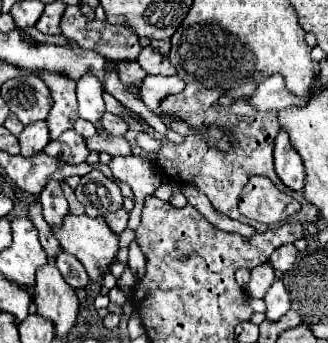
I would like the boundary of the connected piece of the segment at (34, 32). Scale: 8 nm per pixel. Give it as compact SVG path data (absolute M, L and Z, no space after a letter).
M35 27L20 29L21 32L26 32L28 36L34 38L36 42L49 43L49 44L62 44L62 42L66 42L66 38L62 35L58 36L49 36L44 35L40 31L38 31Z

